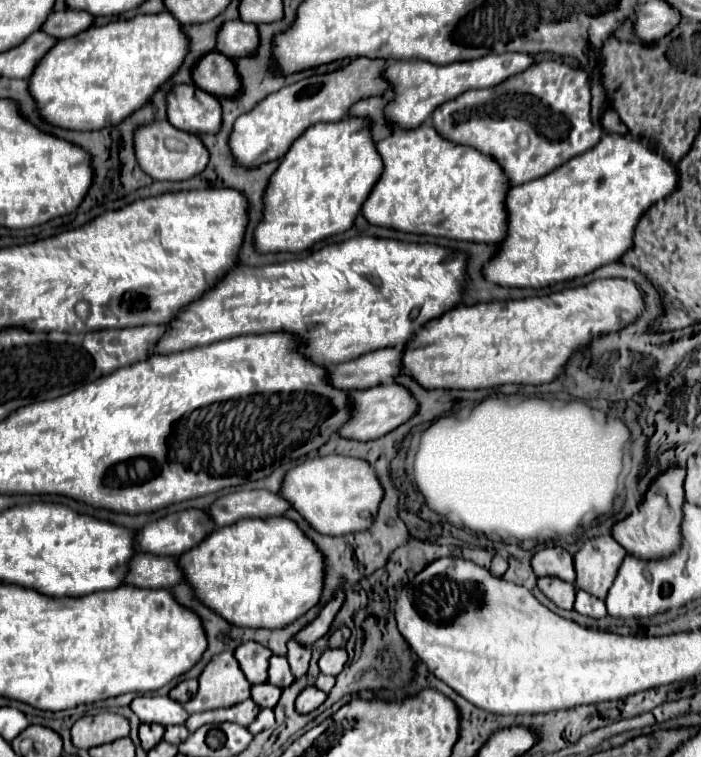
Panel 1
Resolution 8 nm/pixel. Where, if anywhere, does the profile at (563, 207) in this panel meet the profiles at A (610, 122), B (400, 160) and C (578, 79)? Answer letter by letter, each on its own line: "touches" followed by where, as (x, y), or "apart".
A: touches (616, 133)
B: touches (506, 217)
C: touches (559, 165)

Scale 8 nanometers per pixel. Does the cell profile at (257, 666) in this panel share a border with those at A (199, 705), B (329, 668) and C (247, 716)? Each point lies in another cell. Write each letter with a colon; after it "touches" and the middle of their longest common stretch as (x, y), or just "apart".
A: touches (241, 669)
B: apart
C: apart

